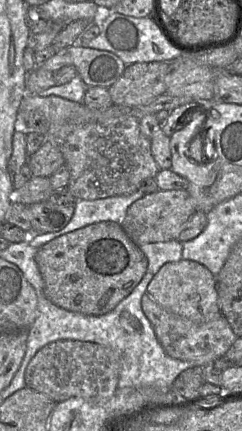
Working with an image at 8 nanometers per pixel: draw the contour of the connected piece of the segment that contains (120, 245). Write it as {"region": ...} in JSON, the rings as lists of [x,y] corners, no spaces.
{"region":[[[112,221],[89,224],[62,234],[40,248],[35,261],[44,282],[45,296],[56,306],[85,315],[109,313],[143,278],[146,256],[121,225]]]}

